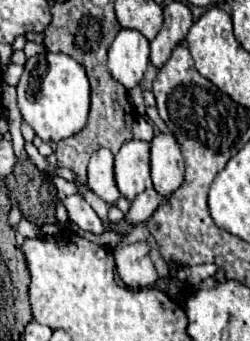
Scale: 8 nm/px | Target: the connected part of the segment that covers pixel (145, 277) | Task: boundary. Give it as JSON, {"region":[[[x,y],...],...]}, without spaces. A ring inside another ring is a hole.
{"region":[[[146,242],[126,244],[122,248],[114,250],[116,254],[116,272],[120,280],[128,288],[148,288],[158,280],[156,268],[150,260],[150,248]]]}

